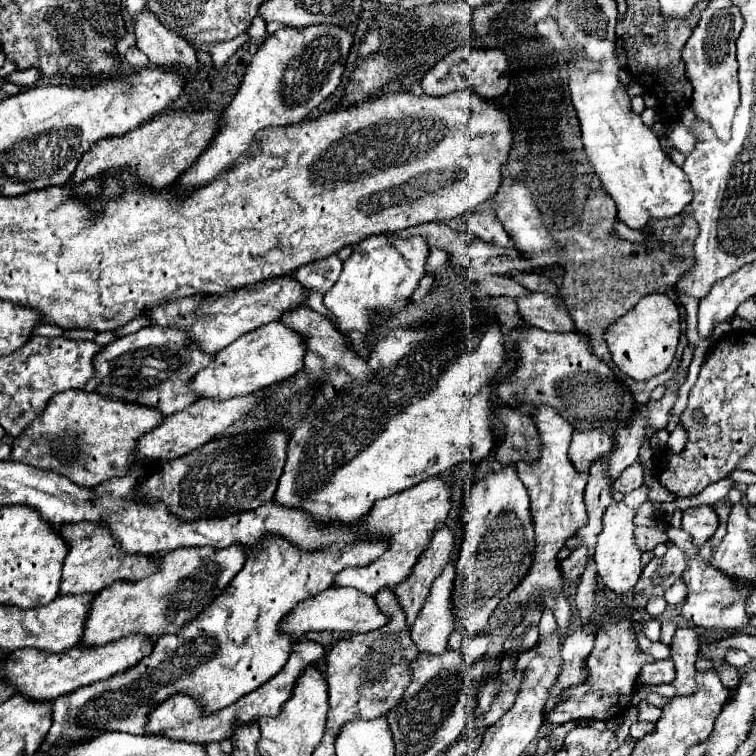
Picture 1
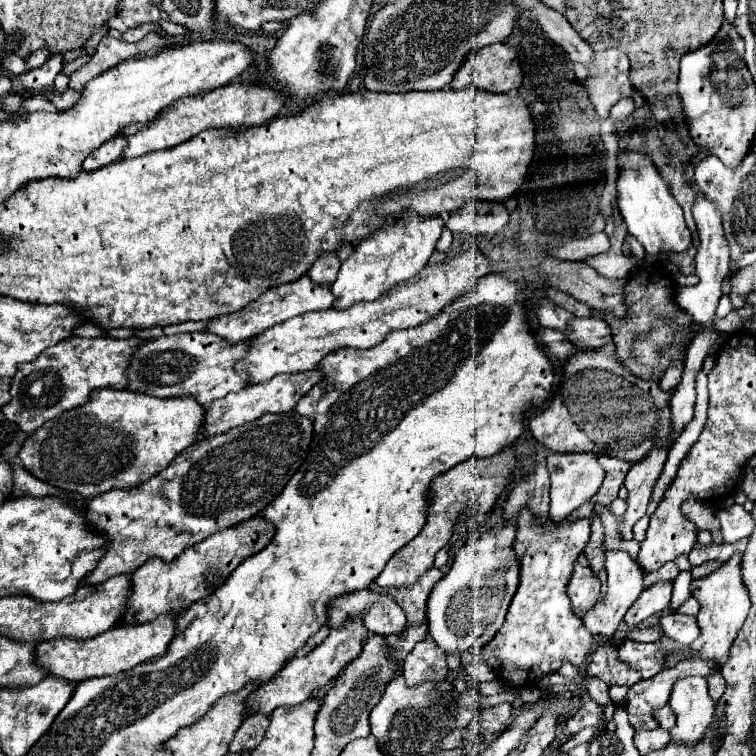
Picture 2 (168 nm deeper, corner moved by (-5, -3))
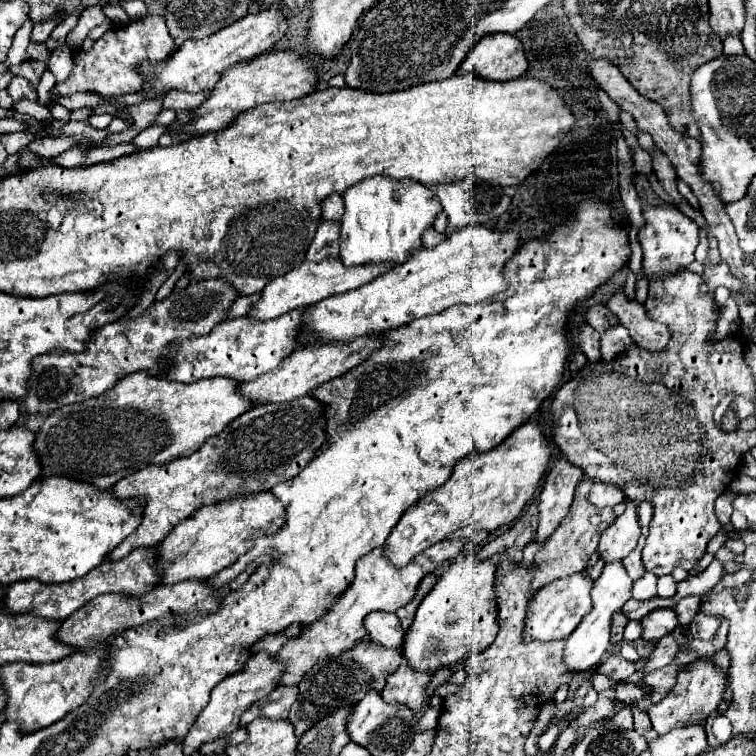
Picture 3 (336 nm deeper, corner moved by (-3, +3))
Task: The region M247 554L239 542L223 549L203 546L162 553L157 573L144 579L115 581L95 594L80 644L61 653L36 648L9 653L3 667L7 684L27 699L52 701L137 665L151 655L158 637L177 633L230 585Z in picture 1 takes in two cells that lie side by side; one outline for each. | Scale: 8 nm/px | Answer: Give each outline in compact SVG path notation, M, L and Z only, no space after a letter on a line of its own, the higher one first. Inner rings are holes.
M239 542L223 549L203 546L162 553L157 573L144 579L115 581L95 594L80 645L104 645L127 634L139 634L156 642L160 636L177 633L230 585L247 554Z
M127 634L104 645L88 646L77 644L61 653L47 652L36 648L16 649L4 661L7 684L27 699L52 701L71 691L108 679L117 673L137 665L144 657L151 655L154 642L139 634Z

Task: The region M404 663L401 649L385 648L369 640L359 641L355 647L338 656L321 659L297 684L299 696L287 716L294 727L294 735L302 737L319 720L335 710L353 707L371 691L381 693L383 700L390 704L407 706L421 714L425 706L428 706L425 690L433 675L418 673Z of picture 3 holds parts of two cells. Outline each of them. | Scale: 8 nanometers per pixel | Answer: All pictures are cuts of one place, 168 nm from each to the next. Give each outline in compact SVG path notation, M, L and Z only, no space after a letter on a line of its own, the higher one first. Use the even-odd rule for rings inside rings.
M369 640L359 641L355 647L338 656L321 659L304 674L301 682L297 684L299 696L287 716L294 727L294 735L302 737L319 720L328 717L335 710L353 707L368 692L381 693L390 674L404 663L401 649L385 648Z
M403 664L387 678L381 696L390 704L407 706L421 714L425 706L428 706L425 690L432 676L432 673L418 673Z

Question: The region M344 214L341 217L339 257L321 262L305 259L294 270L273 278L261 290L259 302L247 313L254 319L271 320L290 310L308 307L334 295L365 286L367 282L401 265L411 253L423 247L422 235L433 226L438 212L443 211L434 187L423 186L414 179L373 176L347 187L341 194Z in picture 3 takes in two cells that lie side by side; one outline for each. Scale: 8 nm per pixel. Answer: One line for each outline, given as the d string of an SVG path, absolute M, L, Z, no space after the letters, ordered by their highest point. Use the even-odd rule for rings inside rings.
M376 175L347 187L341 196L344 201L344 214L339 221L341 222L339 258L345 266L403 264L411 253L423 247L421 240L423 233L433 226L438 212L443 211L435 188L423 186L414 179L398 180Z
M339 257L326 258L321 262L305 259L289 273L273 278L261 290L259 302L250 309L247 315L258 320L278 318L278 316L290 313L290 310L312 306L331 296L365 286L367 282L388 272L389 268L394 268L394 264L345 266Z

